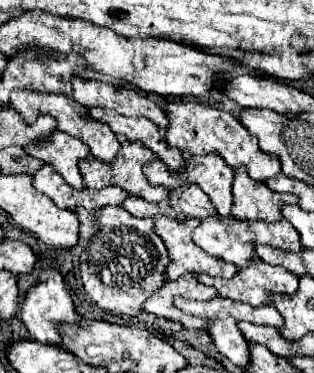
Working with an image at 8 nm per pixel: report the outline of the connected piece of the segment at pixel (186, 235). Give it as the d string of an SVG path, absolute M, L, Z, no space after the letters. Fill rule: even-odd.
M155 216L155 230L163 238L173 264L167 268L169 280L177 280L177 276L183 276L183 272L191 274L209 274L209 276L219 276L225 280L231 280L239 268L235 264L227 264L219 258L207 256L193 240L193 230L201 222L195 218L189 220L175 220L175 218L165 218L165 216Z

